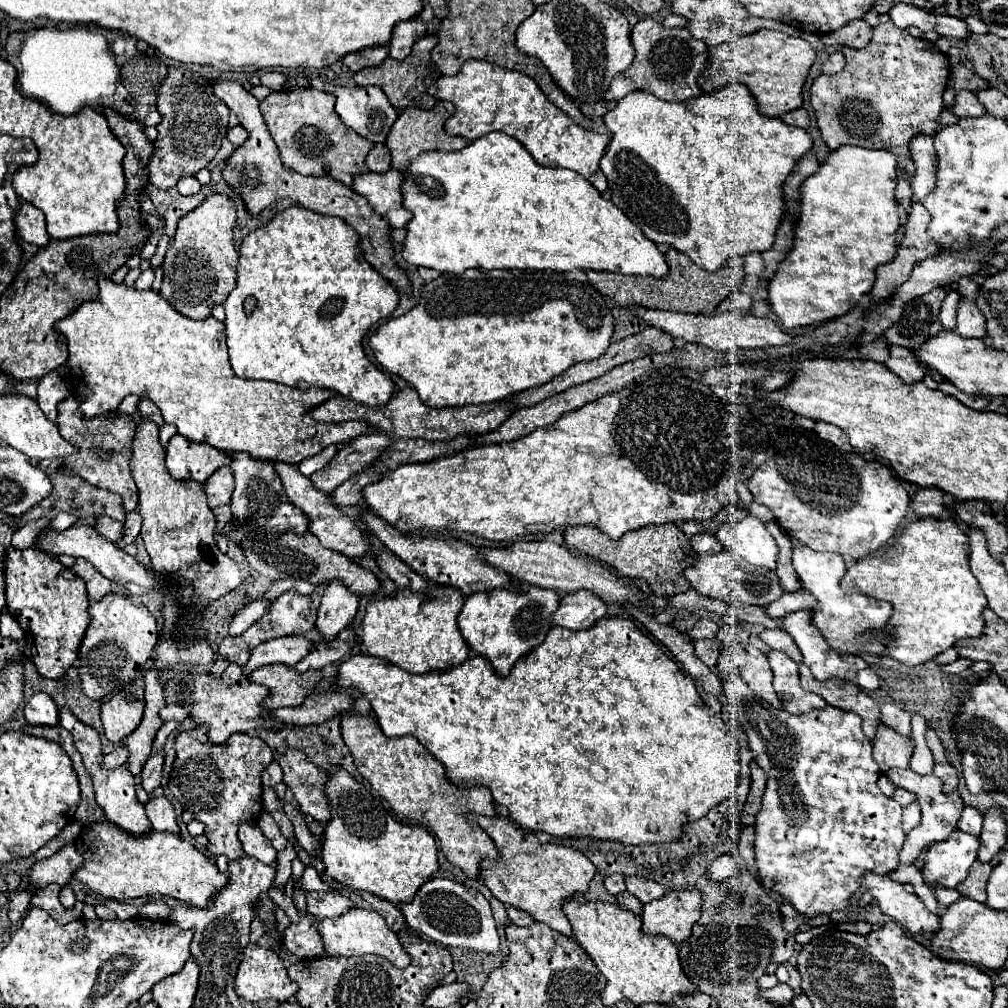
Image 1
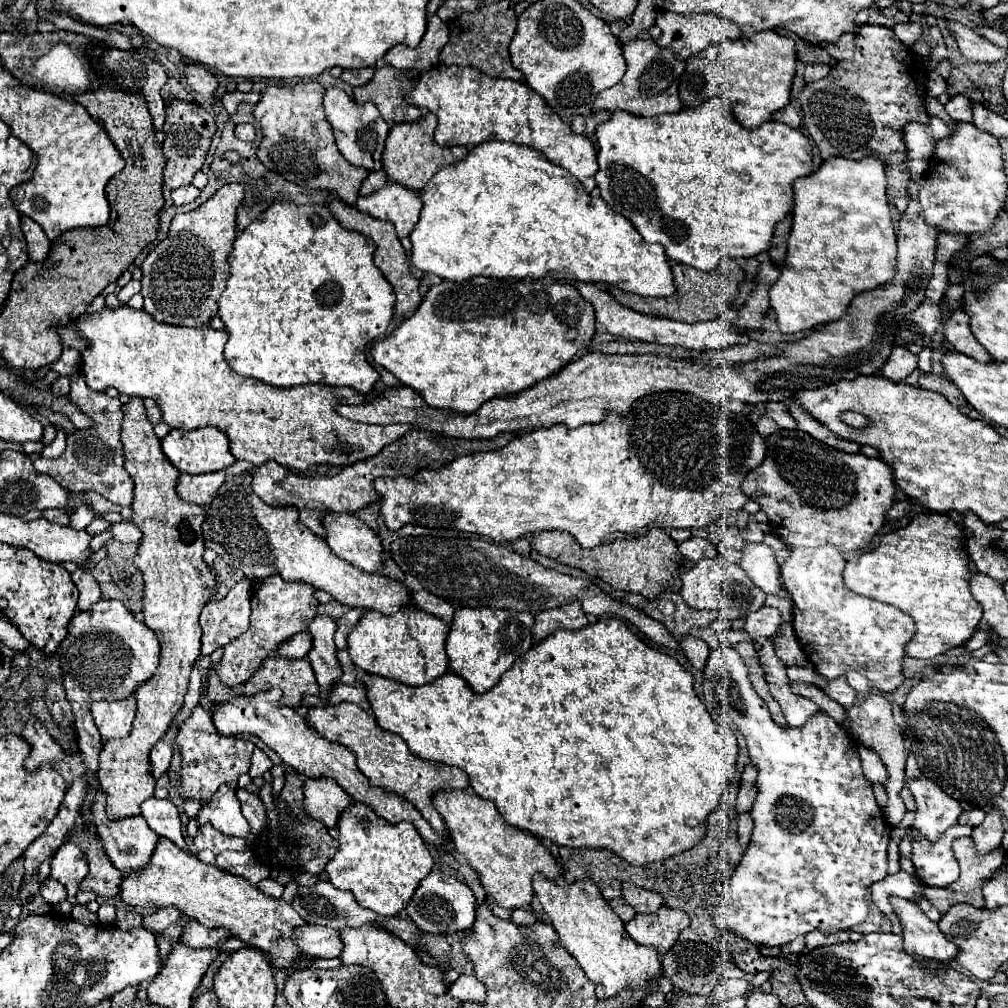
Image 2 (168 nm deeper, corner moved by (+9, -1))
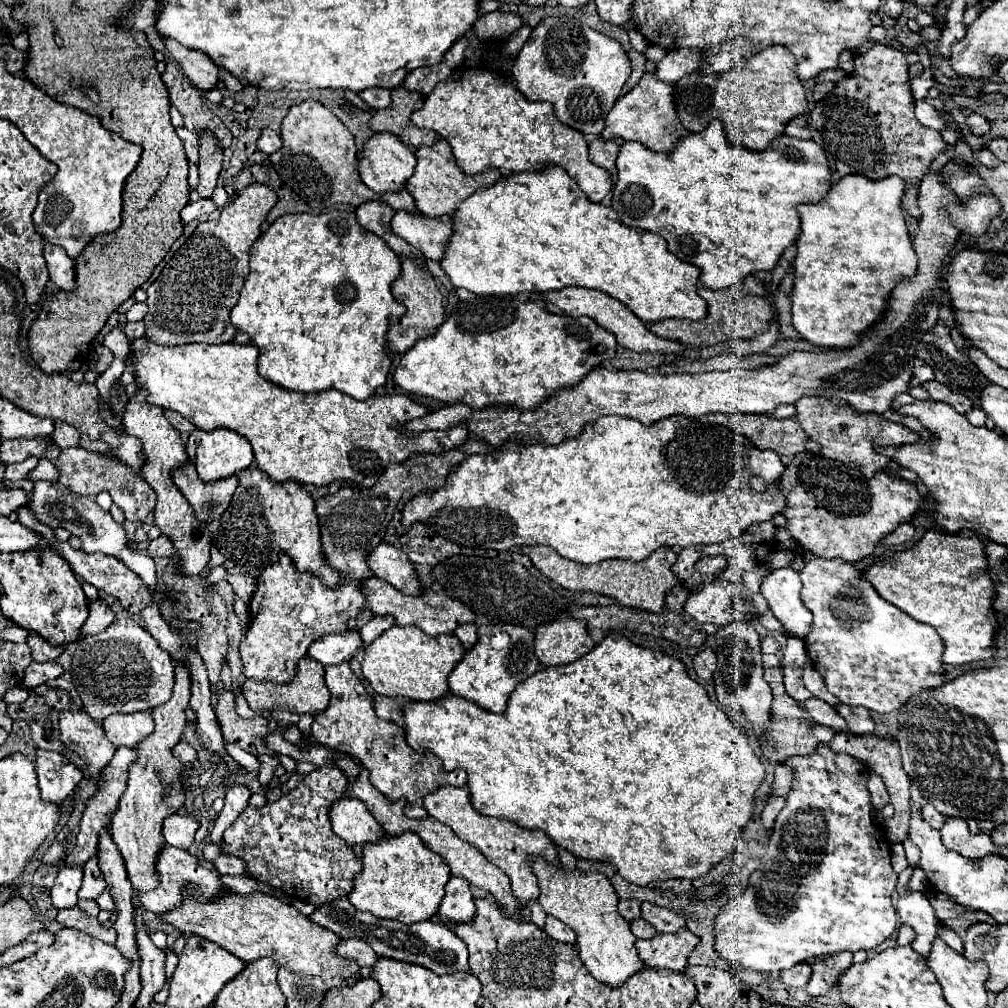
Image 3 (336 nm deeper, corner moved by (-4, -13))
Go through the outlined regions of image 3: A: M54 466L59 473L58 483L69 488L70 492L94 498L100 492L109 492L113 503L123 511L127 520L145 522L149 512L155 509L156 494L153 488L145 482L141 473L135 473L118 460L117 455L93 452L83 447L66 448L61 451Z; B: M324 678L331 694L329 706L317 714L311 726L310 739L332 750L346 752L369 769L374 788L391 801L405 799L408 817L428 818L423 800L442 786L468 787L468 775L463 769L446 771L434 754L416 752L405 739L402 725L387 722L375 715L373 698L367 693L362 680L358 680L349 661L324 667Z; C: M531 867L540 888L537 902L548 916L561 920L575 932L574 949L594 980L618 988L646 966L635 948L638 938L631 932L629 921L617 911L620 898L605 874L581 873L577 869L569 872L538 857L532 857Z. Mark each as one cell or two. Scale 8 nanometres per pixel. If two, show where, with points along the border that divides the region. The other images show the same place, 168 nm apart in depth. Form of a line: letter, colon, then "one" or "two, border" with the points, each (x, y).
A: one
B: one
C: one

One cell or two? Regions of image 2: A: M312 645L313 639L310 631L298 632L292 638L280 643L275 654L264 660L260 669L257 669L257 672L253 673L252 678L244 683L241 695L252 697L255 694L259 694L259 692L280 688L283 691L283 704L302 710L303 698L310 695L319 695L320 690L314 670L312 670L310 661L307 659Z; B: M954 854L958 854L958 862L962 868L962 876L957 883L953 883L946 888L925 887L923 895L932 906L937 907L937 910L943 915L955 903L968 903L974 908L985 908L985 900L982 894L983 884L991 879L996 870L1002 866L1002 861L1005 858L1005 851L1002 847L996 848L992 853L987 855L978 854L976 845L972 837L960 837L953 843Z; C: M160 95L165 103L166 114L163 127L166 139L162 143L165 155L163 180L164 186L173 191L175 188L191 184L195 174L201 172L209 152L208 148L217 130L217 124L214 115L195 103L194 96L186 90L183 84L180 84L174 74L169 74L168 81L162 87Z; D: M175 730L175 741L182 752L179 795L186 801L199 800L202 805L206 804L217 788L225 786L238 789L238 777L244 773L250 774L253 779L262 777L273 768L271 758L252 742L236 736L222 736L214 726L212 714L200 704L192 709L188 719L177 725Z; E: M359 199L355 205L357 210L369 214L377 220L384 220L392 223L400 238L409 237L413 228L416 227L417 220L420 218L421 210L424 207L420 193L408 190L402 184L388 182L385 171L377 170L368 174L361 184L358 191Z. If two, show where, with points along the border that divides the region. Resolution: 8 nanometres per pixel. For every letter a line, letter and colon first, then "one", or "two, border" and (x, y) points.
A: two, border (275, 654), (285, 657), (306, 657)
B: one
C: two, border (194, 103), (172, 99), (165, 105)
D: two, border (255, 747), (250, 756), (248, 772)
E: two, border (388, 182), (368, 195), (359, 197)

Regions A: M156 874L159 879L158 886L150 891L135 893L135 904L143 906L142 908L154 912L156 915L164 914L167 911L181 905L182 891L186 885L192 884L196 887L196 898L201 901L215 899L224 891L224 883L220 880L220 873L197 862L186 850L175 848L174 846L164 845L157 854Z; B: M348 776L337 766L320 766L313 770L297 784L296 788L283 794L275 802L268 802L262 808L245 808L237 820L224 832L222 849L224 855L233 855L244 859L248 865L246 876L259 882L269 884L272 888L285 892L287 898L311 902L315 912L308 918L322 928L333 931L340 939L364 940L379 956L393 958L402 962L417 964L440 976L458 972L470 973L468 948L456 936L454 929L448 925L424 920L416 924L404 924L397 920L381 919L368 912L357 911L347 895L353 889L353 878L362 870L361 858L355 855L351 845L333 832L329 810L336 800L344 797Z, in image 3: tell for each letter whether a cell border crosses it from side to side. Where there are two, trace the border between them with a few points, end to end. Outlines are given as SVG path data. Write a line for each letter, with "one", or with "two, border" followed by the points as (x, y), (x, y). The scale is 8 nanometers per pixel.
A: one
B: two, border (346, 896), (342, 895), (339, 898), (329, 900), (315, 907)

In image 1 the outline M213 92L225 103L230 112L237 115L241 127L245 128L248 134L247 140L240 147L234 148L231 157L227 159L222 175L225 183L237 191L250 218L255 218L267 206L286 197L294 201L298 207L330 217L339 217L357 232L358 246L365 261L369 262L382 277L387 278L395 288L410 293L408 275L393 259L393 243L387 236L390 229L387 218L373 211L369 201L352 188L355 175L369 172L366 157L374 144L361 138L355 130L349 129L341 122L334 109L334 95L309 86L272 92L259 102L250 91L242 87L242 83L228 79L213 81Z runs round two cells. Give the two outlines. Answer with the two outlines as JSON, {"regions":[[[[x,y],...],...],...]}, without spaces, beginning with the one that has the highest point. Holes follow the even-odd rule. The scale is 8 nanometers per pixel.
{"regions":[[[[217,79],[213,81],[213,92],[225,103],[230,112],[237,115],[241,127],[245,128],[248,134],[247,140],[240,147],[234,148],[231,157],[227,159],[222,175],[225,183],[237,191],[250,218],[255,218],[267,206],[286,197],[294,201],[298,207],[330,217],[339,217],[357,232],[358,246],[365,261],[369,262],[382,277],[387,278],[395,288],[410,293],[408,275],[393,259],[393,243],[387,236],[390,229],[387,218],[373,211],[369,201],[354,191],[352,186],[344,185],[332,177],[300,175],[294,169],[286,167],[280,159],[279,149],[261,114],[259,100],[250,91],[245,90],[242,83]]],[[[305,87],[272,92],[260,101],[260,111],[286,167],[300,175],[332,177],[352,186],[355,175],[369,172],[366,157],[374,144],[341,122],[330,93]]]]}

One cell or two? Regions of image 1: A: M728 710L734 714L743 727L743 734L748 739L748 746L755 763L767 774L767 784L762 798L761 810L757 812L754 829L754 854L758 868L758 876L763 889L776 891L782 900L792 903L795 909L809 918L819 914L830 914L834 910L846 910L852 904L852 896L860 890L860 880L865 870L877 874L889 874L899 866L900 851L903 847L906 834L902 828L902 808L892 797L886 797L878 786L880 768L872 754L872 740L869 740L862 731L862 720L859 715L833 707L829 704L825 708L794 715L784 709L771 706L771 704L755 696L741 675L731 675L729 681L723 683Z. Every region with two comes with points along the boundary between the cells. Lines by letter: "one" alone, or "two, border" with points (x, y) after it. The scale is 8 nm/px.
A: one

